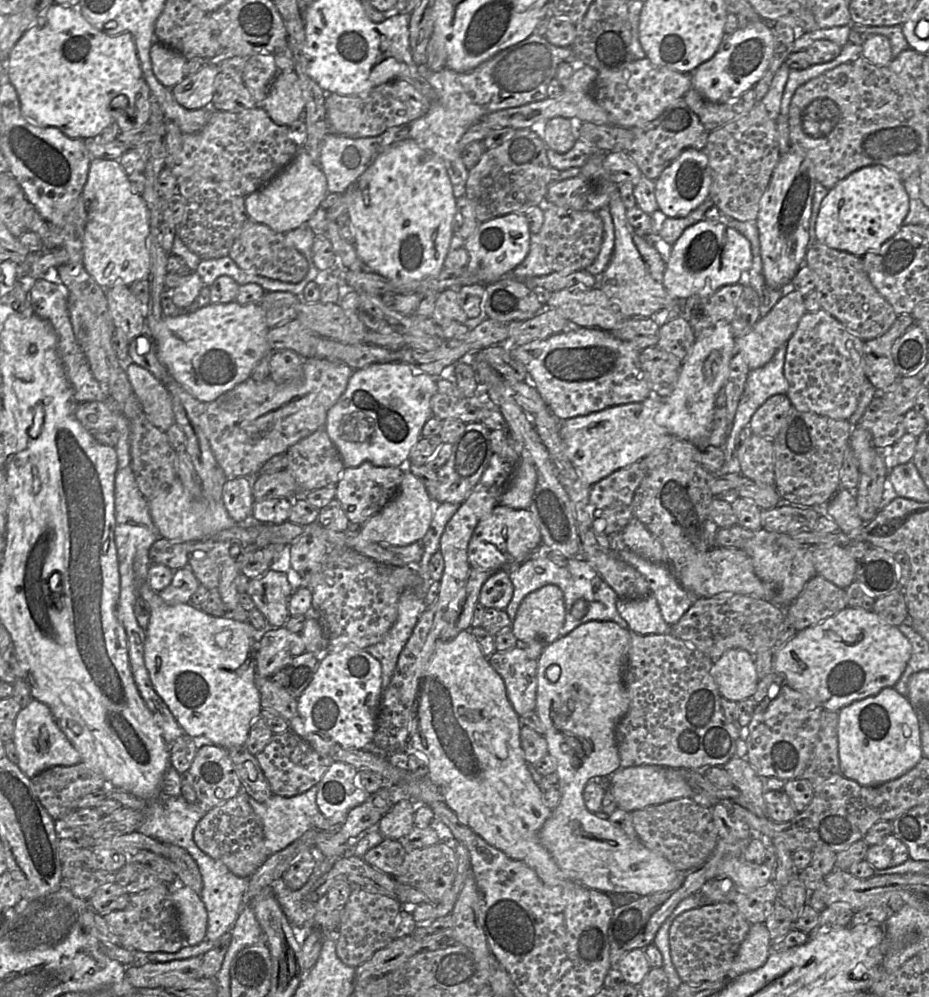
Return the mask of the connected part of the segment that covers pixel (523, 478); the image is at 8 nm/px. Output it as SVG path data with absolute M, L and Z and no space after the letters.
M521 459L507 482L499 505L528 509L537 483L537 470L528 460Z

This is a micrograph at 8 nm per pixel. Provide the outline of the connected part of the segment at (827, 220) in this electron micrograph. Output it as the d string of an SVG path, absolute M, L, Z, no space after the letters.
M882 165L862 167L833 186L822 200L815 224L816 241L862 257L892 238L904 224L909 196L898 174Z

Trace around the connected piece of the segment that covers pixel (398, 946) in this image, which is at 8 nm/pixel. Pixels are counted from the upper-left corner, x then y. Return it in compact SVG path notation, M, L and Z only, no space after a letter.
M414 937L394 938L386 947L378 950L373 956L355 967L355 981L375 978L400 968L413 955L421 951L420 941Z

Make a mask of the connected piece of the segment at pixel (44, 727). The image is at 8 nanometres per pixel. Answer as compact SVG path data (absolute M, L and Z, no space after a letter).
M33 699L23 707L14 720L13 742L16 747L17 766L29 778L54 766L73 766L81 762L81 756L56 722L50 708Z

